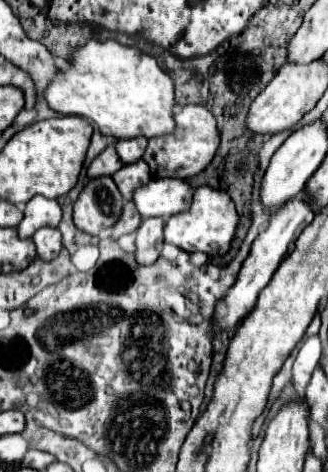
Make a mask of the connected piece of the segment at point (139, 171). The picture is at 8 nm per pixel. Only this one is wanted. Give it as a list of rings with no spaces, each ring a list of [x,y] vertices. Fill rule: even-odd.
[[[137,161],[137,163],[121,167],[113,175],[113,181],[117,183],[123,199],[129,201],[133,197],[135,189],[139,189],[139,187],[143,187],[143,185],[147,185],[151,181],[151,173],[149,173],[149,167],[147,167],[145,161]]]

